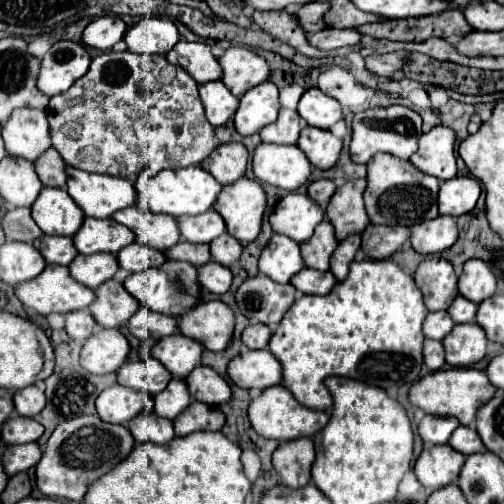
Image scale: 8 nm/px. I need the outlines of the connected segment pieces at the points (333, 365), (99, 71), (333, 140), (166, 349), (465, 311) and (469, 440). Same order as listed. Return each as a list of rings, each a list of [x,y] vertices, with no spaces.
[[[364,259],[364,261],[352,261],[350,263],[350,273],[344,281],[338,281],[334,285],[334,289],[324,295],[324,297],[318,297],[318,295],[302,295],[292,307],[290,311],[286,311],[286,315],[282,317],[282,323],[278,325],[278,329],[272,333],[272,339],[268,343],[268,349],[272,351],[272,355],[280,361],[282,365],[282,383],[284,387],[294,395],[294,399],[304,405],[304,407],[310,407],[310,409],[330,409],[332,407],[332,399],[330,399],[330,393],[324,385],[324,379],[330,377],[330,375],[342,375],[342,377],[350,377],[350,379],[358,379],[358,381],[364,381],[368,385],[376,385],[376,387],[382,387],[382,389],[388,389],[392,385],[400,387],[400,385],[406,385],[406,383],[414,383],[420,379],[420,369],[422,369],[422,341],[424,341],[424,335],[422,335],[422,323],[428,315],[428,309],[422,301],[422,293],[420,289],[416,287],[412,275],[406,275],[396,263],[384,259],[384,261],[372,261],[372,259]]]
[[[130,51],[100,53],[98,57],[92,59],[86,75],[82,75],[68,91],[50,99],[48,109],[50,111],[46,111],[46,113],[48,113],[48,123],[50,123],[52,147],[60,153],[62,159],[66,159],[68,165],[78,167],[78,169],[88,171],[88,173],[106,173],[106,175],[116,175],[116,177],[136,181],[136,175],[144,167],[152,167],[154,171],[162,171],[162,169],[182,169],[182,167],[188,167],[188,165],[200,165],[210,155],[210,151],[214,151],[214,147],[216,147],[214,127],[210,123],[206,123],[206,117],[202,115],[202,101],[200,101],[200,95],[198,95],[198,83],[194,83],[194,79],[190,79],[190,75],[186,75],[186,71],[182,71],[182,67],[174,67],[162,55],[134,55]]]
[[[304,125],[300,131],[300,139],[296,143],[308,161],[318,169],[330,169],[340,157],[342,139],[334,137],[330,131]]]
[[[170,335],[158,340],[151,349],[156,357],[174,377],[184,379],[202,359],[202,345],[184,335]]]
[[[458,295],[446,311],[448,311],[448,315],[452,317],[454,323],[470,323],[476,317],[476,303]]]
[[[460,425],[454,431],[454,435],[450,437],[450,445],[456,451],[462,451],[462,455],[472,455],[472,453],[478,453],[484,449],[484,443],[482,443],[480,435],[476,433],[476,429],[464,427],[464,425]]]

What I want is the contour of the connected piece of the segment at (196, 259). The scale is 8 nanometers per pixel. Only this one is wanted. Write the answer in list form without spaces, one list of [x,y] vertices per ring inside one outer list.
[[[188,241],[176,243],[176,247],[170,247],[170,251],[164,251],[164,255],[166,255],[166,259],[188,261],[188,263],[192,263],[196,267],[210,261],[208,245],[194,245],[194,243],[188,243]]]

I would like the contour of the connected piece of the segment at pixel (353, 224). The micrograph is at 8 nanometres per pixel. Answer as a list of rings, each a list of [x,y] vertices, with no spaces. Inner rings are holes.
[[[354,179],[354,181],[346,181],[332,195],[326,207],[326,217],[334,225],[334,235],[338,241],[346,239],[352,233],[362,233],[370,223],[362,201],[364,189],[366,189],[366,181]]]

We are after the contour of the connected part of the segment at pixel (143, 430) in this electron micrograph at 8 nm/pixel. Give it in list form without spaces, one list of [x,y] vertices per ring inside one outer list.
[[[140,415],[136,417],[136,423],[130,421],[128,425],[130,433],[136,441],[150,441],[150,443],[170,443],[174,439],[174,427],[170,419],[162,419],[160,415]]]

